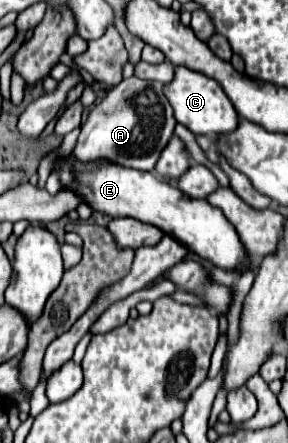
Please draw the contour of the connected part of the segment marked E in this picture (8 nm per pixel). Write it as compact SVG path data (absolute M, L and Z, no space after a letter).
M72 153L58 159L52 171L58 171L58 175L62 175L62 183L66 183L66 189L80 193L80 199L94 211L110 217L134 217L142 223L156 225L166 235L186 245L200 259L208 259L216 267L238 267L246 271L250 265L244 245L220 209L206 203L206 199L186 197L182 191L178 191L178 187L158 179L152 171L114 167L114 163L102 163L102 159L98 159L98 163L78 163Z

